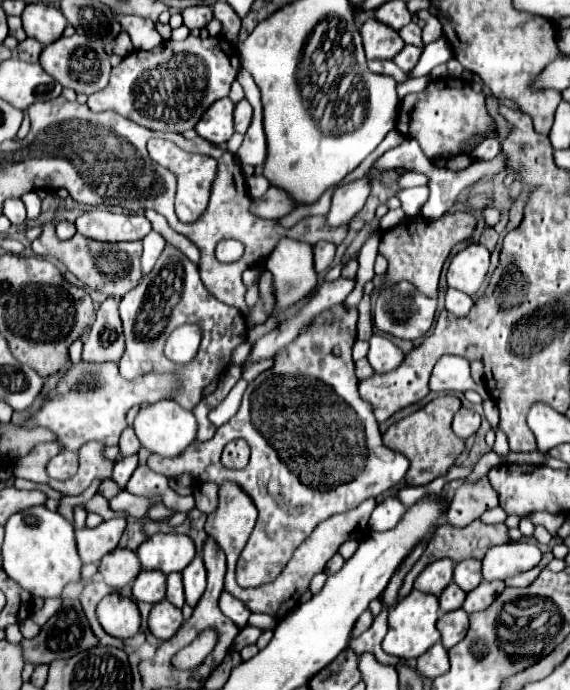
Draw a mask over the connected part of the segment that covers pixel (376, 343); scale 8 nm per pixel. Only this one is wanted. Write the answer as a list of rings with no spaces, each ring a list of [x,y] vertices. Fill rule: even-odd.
[[[373,335],[369,339],[367,359],[375,373],[387,373],[387,371],[393,371],[403,361],[403,351],[395,347],[389,339]]]

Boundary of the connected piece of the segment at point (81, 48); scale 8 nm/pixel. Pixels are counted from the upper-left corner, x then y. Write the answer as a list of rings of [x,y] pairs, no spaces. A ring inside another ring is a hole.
[[[71,35],[71,37],[61,37],[53,43],[49,43],[47,47],[43,47],[41,51],[41,67],[55,77],[63,87],[71,87],[77,93],[95,93],[99,89],[103,89],[109,81],[109,73],[111,73],[111,63],[109,63],[109,55],[105,53],[103,45],[95,39],[91,39],[89,35]]]

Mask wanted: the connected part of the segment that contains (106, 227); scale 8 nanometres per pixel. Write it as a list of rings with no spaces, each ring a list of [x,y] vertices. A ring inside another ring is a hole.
[[[105,209],[85,211],[75,225],[77,231],[99,241],[139,241],[151,231],[151,223],[141,213],[111,213]]]

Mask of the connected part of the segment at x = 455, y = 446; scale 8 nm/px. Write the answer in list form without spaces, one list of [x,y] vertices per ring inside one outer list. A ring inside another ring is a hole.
[[[455,395],[435,397],[425,407],[421,407],[421,411],[415,411],[409,417],[399,419],[383,433],[383,443],[393,451],[401,451],[409,459],[411,467],[405,475],[409,485],[427,485],[439,475],[445,475],[447,469],[455,463],[457,455],[463,451],[463,439],[459,439],[451,431],[451,421],[459,407],[461,401]]]

